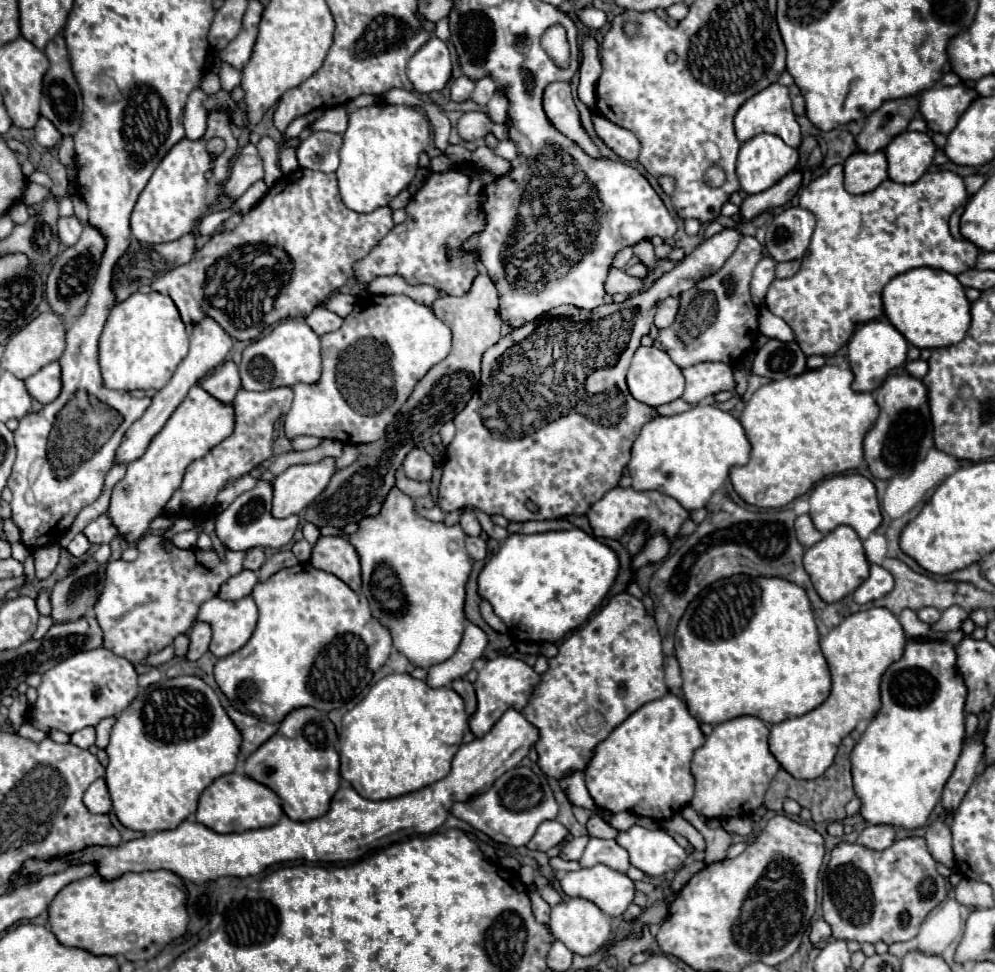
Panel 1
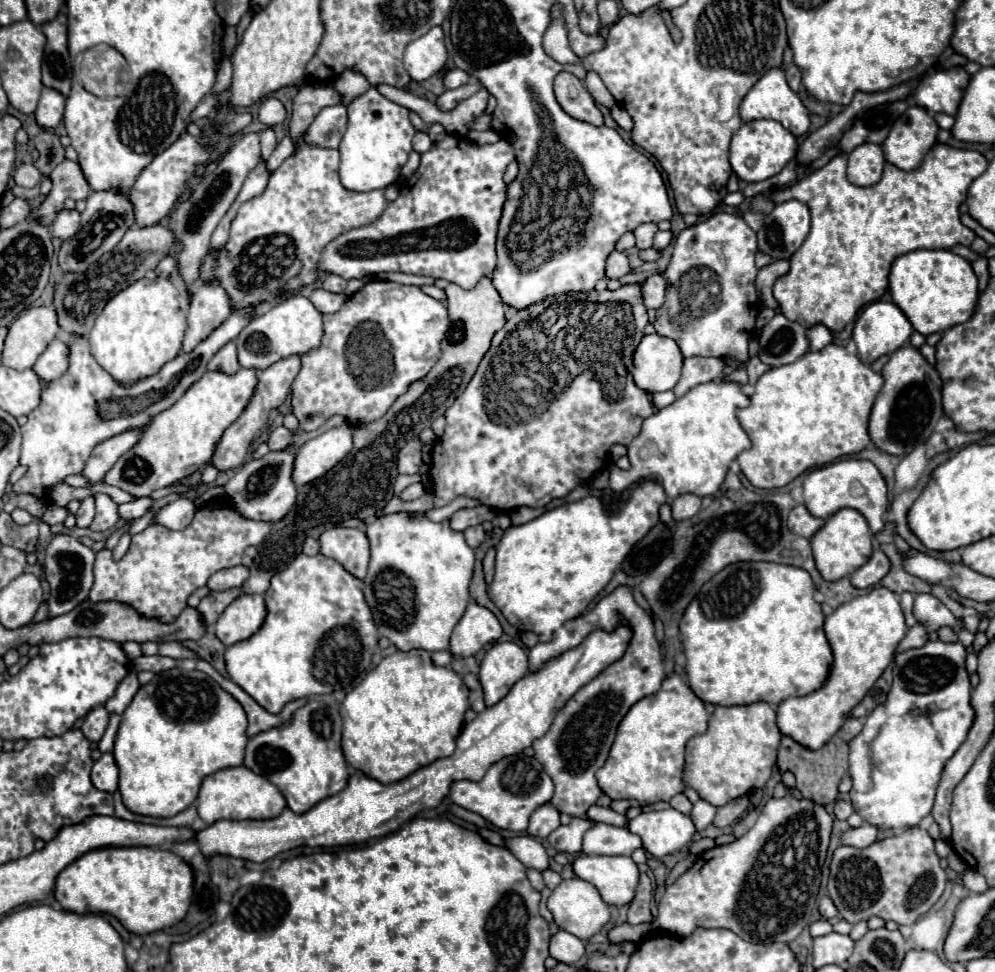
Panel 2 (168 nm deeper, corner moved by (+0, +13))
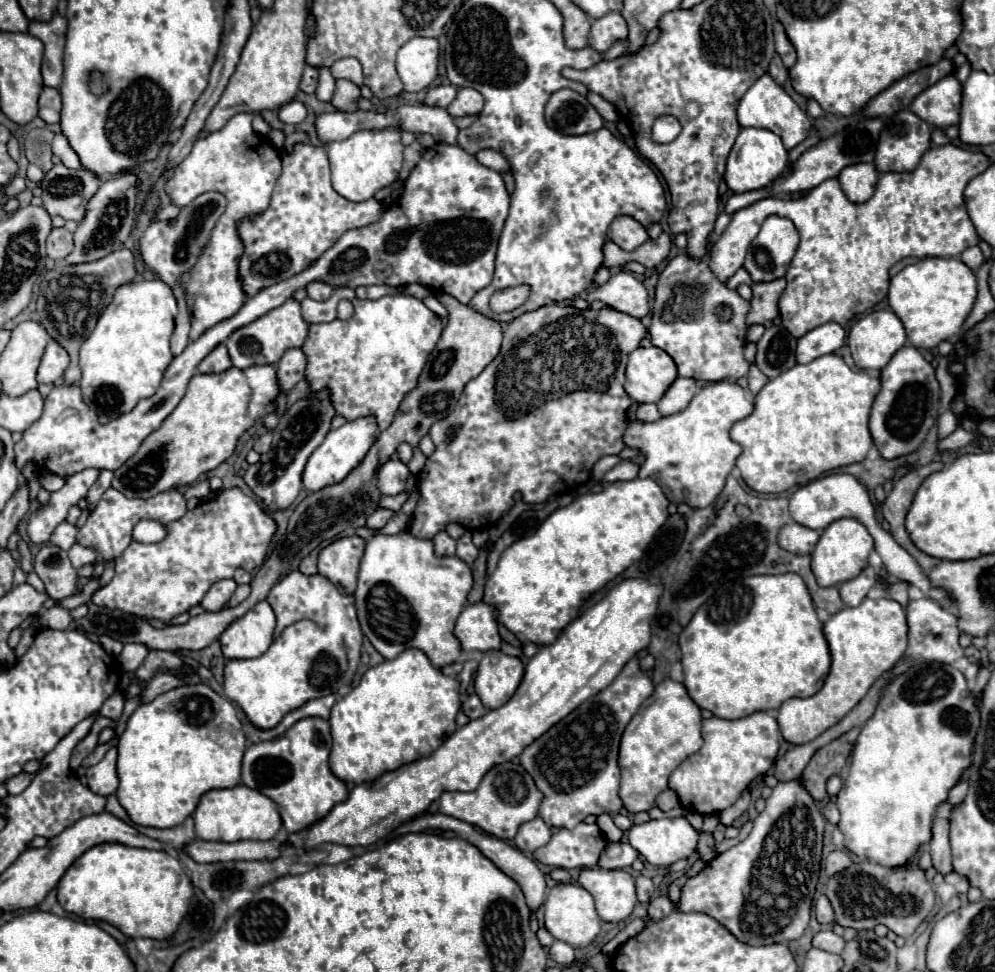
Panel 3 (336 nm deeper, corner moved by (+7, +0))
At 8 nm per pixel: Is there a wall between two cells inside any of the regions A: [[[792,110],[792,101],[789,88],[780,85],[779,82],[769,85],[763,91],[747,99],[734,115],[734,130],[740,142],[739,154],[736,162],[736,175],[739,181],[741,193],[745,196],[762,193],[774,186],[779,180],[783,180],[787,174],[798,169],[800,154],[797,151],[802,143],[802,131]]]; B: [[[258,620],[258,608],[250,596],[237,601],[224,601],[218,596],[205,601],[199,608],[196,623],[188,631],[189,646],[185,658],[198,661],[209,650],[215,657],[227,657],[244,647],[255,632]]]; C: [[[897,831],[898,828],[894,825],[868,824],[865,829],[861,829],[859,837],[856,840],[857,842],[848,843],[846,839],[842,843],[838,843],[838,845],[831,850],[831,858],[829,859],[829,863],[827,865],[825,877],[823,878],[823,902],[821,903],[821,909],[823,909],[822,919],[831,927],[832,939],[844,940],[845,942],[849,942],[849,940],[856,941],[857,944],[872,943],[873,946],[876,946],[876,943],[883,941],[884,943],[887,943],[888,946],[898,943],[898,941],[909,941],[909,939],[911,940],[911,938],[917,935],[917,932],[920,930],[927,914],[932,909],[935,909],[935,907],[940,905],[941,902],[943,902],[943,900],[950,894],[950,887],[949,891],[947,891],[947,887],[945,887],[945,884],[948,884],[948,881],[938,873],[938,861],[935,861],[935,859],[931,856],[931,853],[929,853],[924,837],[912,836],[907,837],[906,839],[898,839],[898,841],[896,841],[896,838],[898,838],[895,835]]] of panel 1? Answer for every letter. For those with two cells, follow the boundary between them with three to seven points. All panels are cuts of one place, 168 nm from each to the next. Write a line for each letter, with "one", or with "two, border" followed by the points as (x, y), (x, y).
A: two, border (740, 144), (760, 132), (769, 132), (776, 134), (787, 144), (796, 148)
B: two, border (196, 621), (201, 620), (210, 628), (209, 649)
C: two, border (895, 840), (889, 846), (881, 849), (869, 848), (857, 842)

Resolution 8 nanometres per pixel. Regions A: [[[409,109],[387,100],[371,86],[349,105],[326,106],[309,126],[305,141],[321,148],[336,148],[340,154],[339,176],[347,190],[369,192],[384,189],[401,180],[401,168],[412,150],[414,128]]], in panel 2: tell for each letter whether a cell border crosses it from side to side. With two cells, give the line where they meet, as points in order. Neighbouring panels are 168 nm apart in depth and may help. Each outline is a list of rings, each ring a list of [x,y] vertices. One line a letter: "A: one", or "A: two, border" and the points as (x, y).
A: two, border (348, 105), (346, 128), (338, 148)

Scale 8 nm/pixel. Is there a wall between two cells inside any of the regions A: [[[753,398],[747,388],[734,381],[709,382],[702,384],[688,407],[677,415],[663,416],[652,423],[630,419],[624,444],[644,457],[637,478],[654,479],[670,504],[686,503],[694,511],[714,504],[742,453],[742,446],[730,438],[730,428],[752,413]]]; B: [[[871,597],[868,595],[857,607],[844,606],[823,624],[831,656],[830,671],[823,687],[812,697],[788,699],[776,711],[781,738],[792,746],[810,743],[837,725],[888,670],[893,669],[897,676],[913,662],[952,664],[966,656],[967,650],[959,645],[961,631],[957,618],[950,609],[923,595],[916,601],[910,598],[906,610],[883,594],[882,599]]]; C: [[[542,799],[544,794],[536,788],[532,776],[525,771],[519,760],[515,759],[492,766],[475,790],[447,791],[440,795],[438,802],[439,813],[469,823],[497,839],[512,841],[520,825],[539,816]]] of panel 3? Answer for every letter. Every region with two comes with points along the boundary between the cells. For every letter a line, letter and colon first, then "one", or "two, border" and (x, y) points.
A: one
B: two, border (905, 610), (907, 627), (906, 647), (893, 668)
C: one

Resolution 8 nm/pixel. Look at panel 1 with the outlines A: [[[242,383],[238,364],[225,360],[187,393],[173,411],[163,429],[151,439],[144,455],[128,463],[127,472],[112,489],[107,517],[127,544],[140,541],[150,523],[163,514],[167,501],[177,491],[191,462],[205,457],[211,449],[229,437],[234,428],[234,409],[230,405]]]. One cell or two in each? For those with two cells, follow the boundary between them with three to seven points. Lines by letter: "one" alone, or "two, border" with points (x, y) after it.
A: two, border (200, 384), (215, 399), (229, 404)

